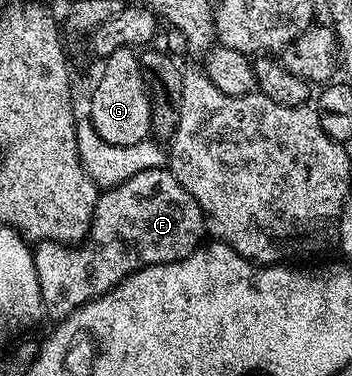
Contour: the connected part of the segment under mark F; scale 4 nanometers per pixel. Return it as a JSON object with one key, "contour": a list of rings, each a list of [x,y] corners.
{"contour":[[[168,168],[141,171],[122,185],[106,188],[98,196],[89,236],[84,241],[76,247],[43,241],[33,249],[44,316],[53,317],[54,322],[64,321],[76,309],[111,292],[140,269],[191,255],[206,233],[199,203]]]}

